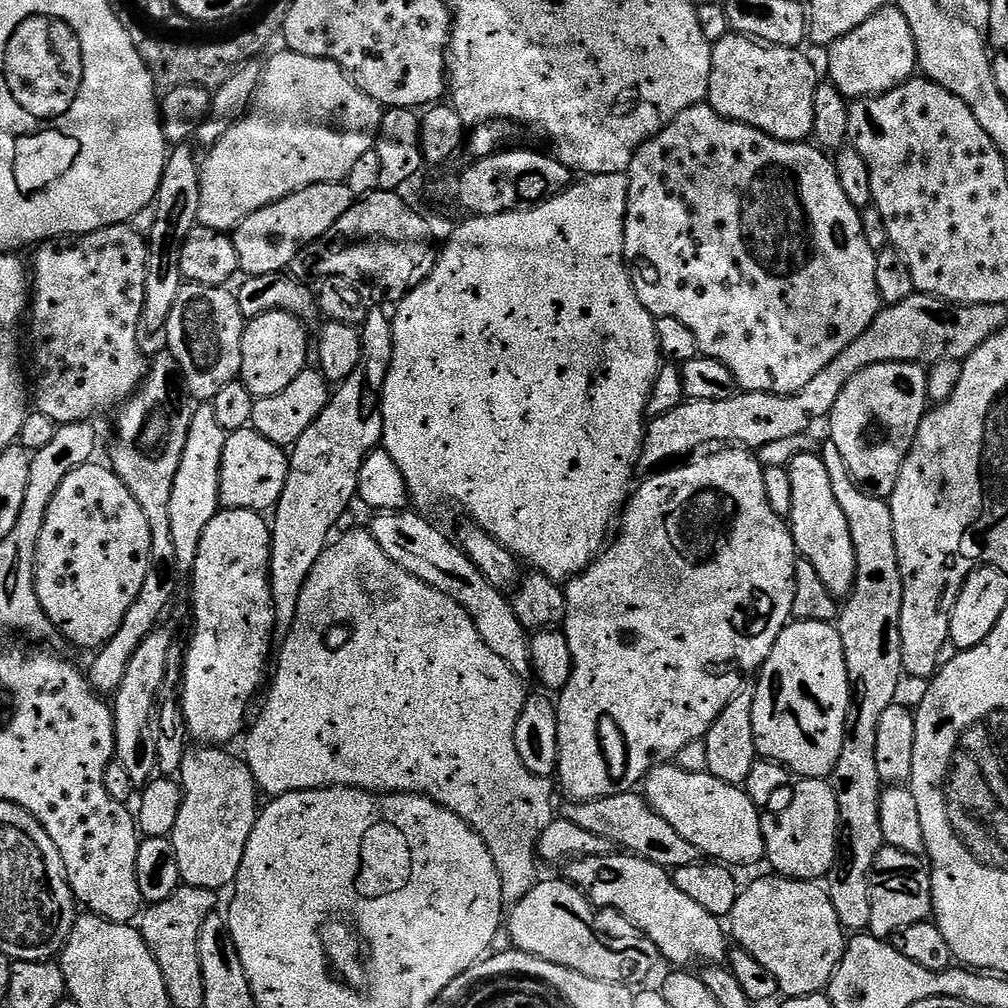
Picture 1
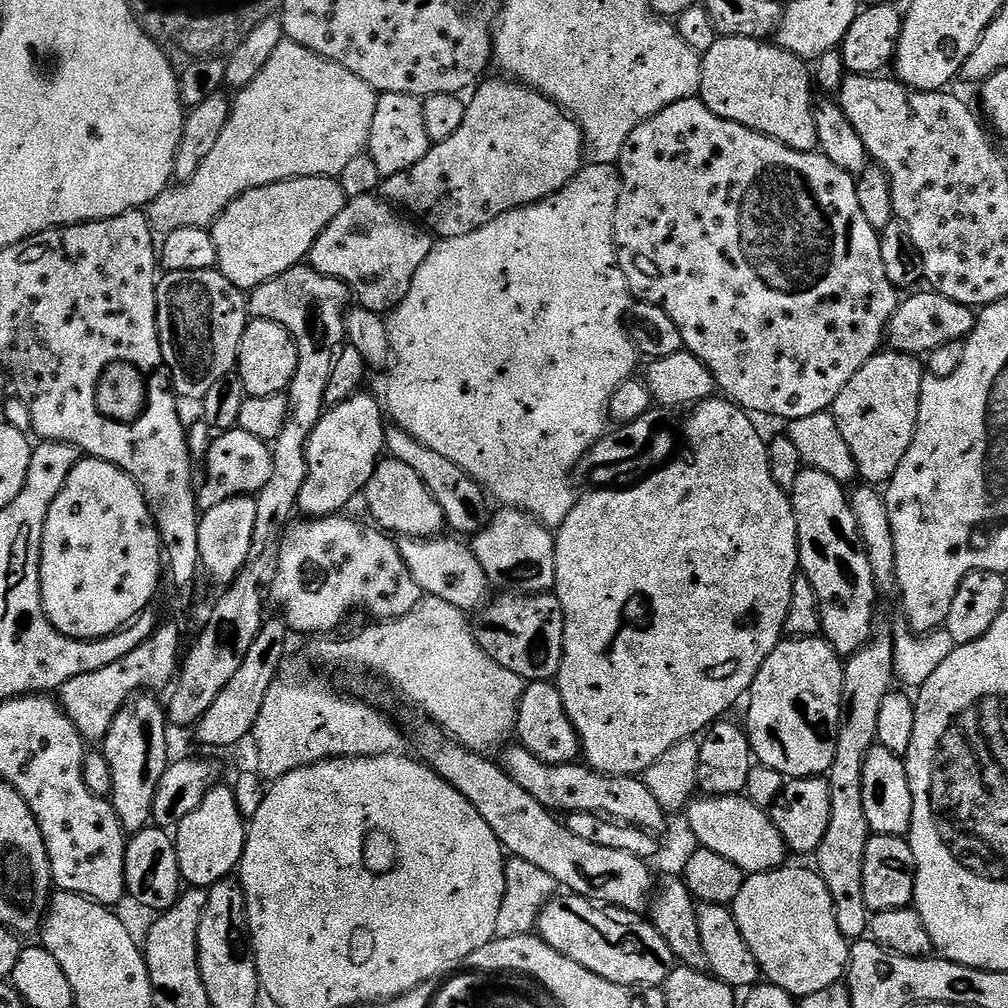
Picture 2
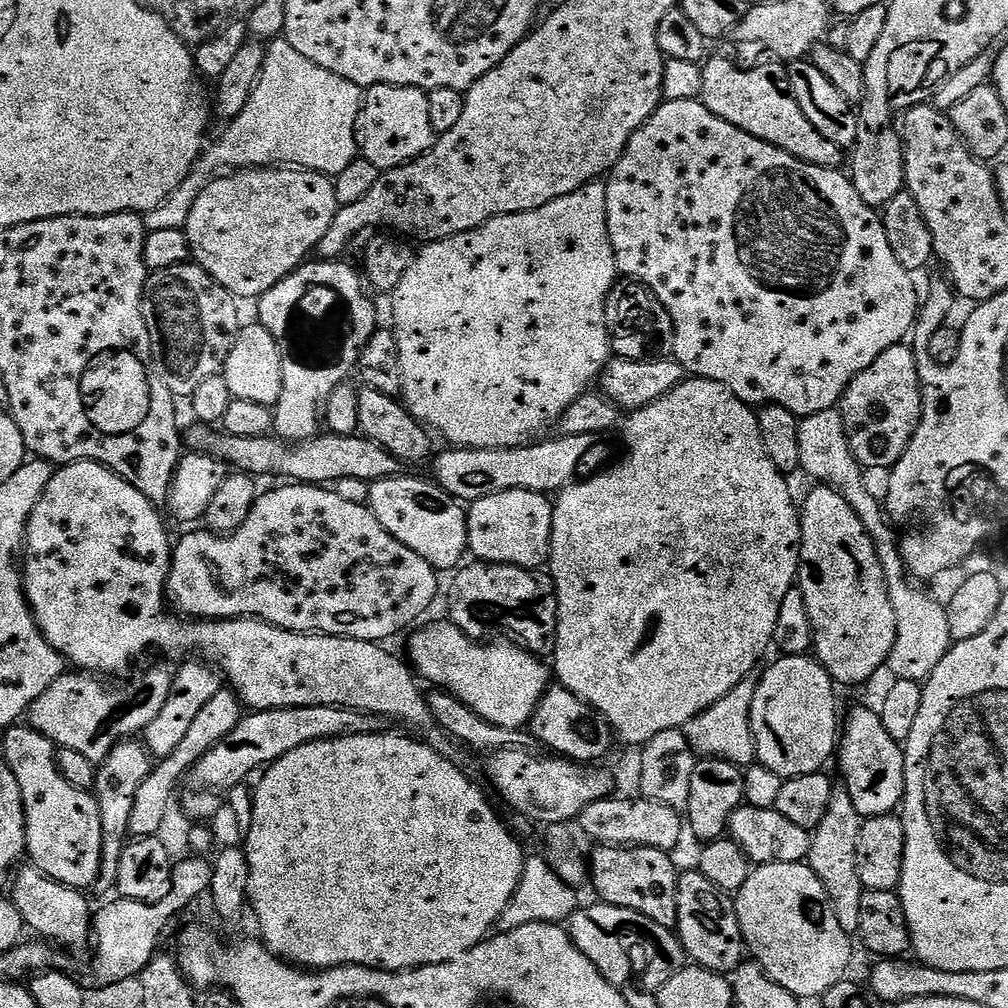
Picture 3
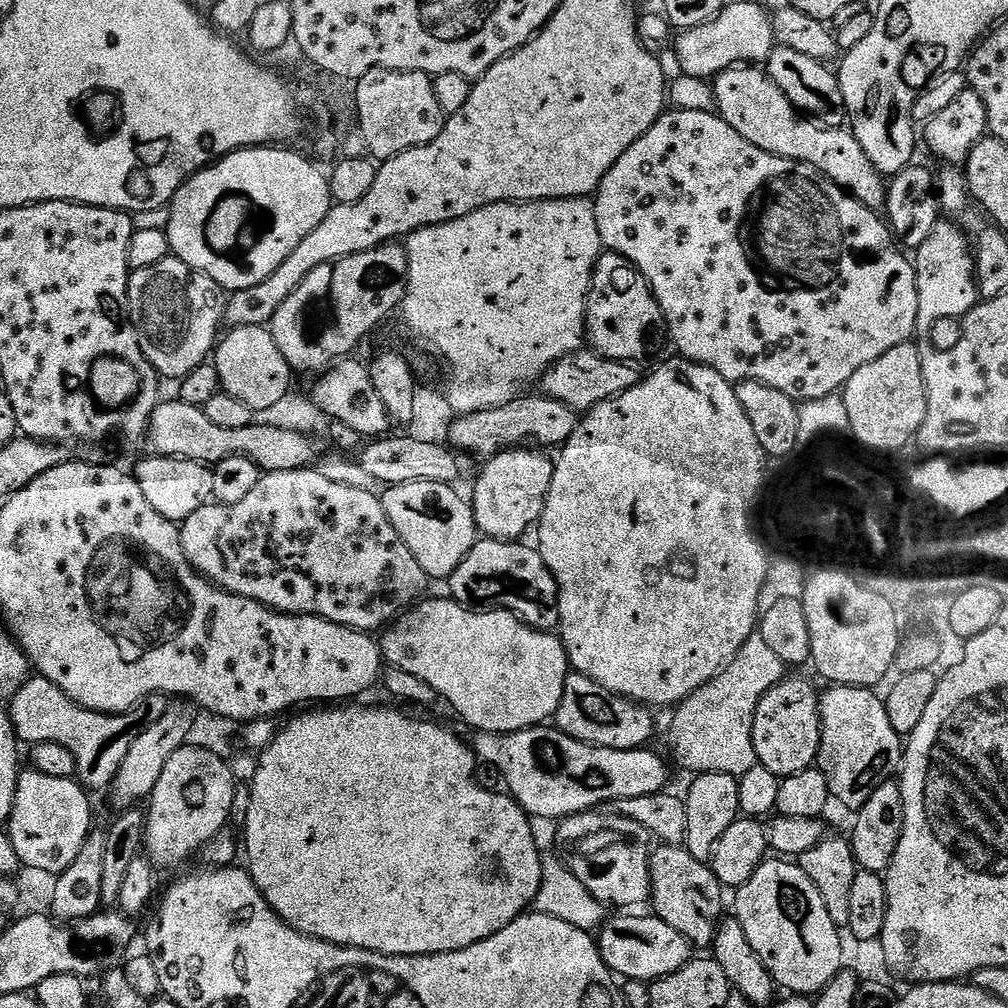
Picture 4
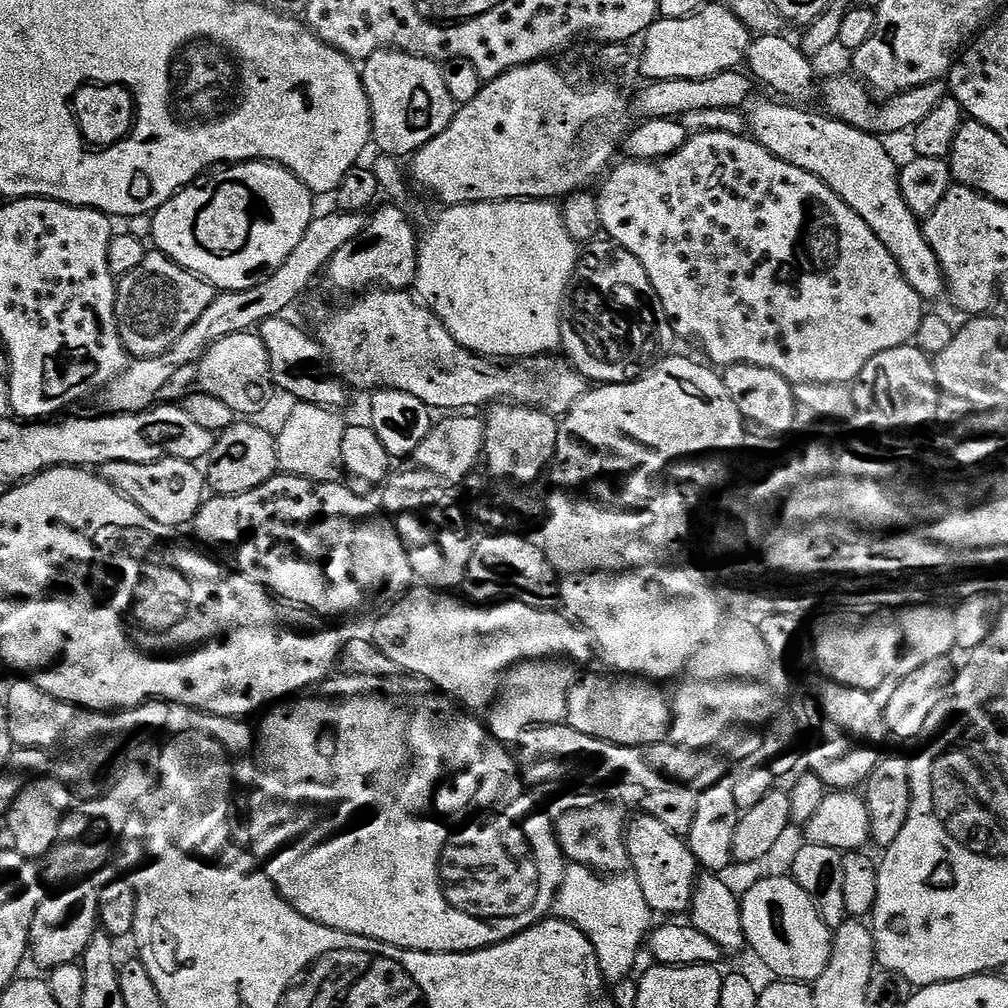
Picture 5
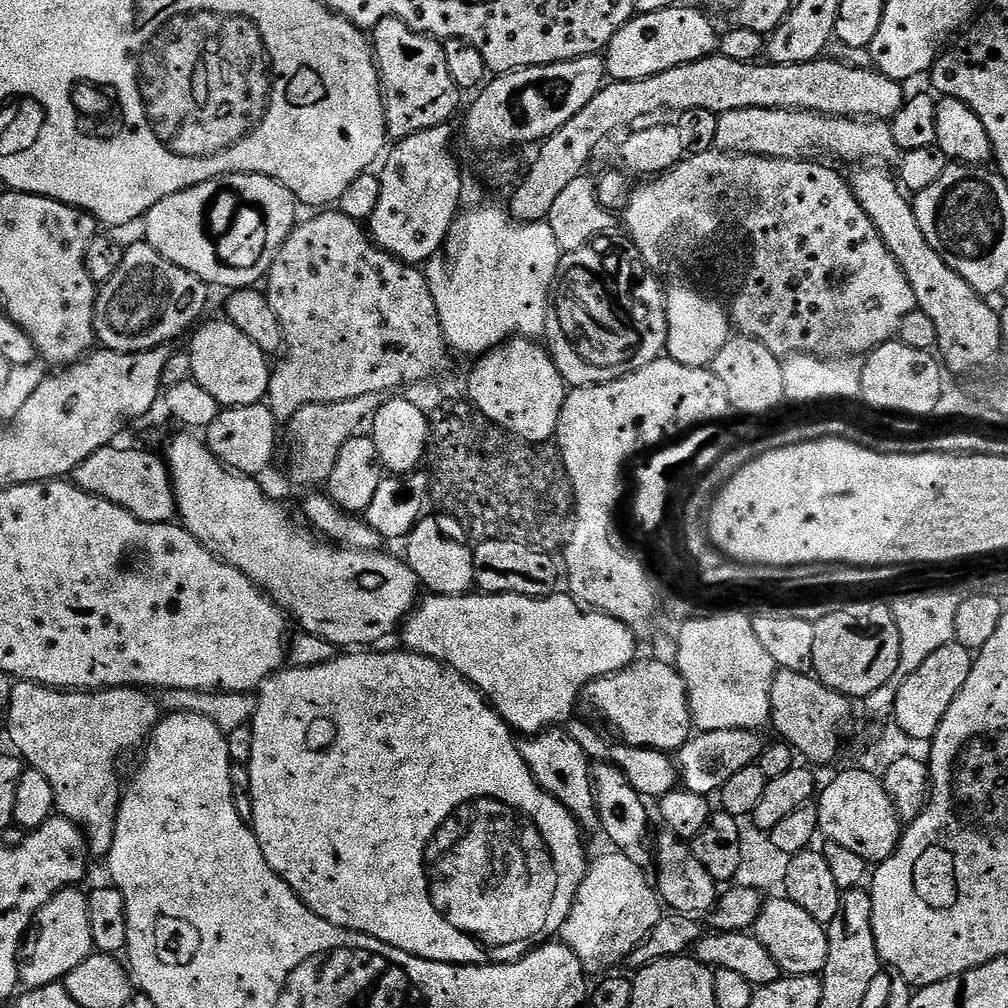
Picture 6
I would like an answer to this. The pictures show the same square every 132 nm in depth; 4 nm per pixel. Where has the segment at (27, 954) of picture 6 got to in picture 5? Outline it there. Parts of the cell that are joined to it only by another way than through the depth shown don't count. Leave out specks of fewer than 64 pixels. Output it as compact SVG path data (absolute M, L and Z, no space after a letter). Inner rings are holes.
M88 878L81 879L49 895L48 900L38 906L34 922L30 926L28 947L30 960L41 964L44 970L77 963L90 946L91 936L97 930L100 919L100 888L92 885L92 882Z

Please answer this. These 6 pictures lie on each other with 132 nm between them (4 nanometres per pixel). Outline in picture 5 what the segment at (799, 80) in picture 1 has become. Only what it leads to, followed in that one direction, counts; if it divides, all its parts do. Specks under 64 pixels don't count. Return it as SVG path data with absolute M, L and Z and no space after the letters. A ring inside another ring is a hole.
M760 100L747 109L746 128L751 139L757 140L782 162L809 171L834 194L840 195L846 205L870 226L874 236L890 252L890 257L897 260L904 281L913 290L921 294L943 293L946 277L940 270L940 259L924 237L921 217L915 216L910 206L906 206L906 198L902 198L900 168L884 149L885 141L823 111L807 112L804 108L795 108L792 105L795 103L772 100Z

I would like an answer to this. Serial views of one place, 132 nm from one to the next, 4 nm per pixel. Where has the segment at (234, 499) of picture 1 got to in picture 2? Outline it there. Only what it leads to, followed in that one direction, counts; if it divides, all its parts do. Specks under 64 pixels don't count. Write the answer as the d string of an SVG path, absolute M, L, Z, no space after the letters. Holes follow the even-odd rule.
M239 426L229 432L217 435L208 445L208 454L203 457L204 481L199 481L195 489L196 507L201 513L214 510L218 502L226 502L226 498L235 496L255 497L256 493L266 486L270 480L272 469L272 450L265 441L254 438L254 434L246 434Z

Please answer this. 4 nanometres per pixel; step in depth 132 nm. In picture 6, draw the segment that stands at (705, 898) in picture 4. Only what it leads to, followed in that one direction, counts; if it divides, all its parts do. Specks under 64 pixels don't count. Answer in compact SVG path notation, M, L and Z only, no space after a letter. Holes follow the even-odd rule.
M596 762L592 764L592 789L596 799L596 819L599 827L604 827L613 849L624 853L630 862L648 870L654 864L654 844L648 840L648 808L646 800L636 792L623 772L610 763Z

